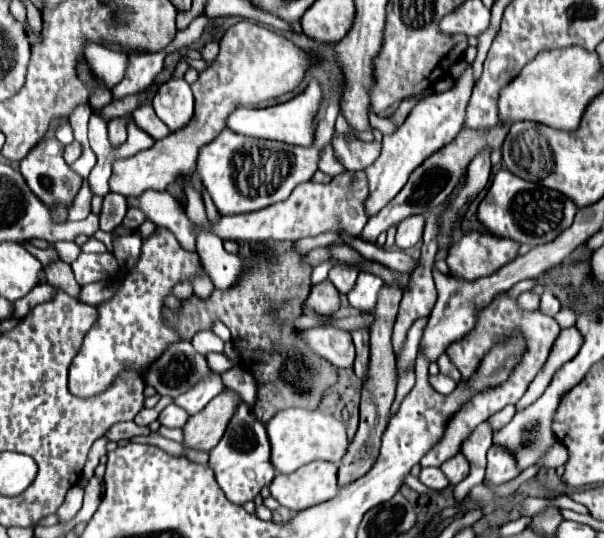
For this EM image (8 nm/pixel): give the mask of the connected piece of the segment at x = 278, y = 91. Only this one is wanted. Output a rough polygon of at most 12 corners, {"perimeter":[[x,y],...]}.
{"perimeter":[[251,21],[229,27],[191,85],[189,125],[115,161],[135,199],[195,173],[239,105],[293,91],[299,47]]}

